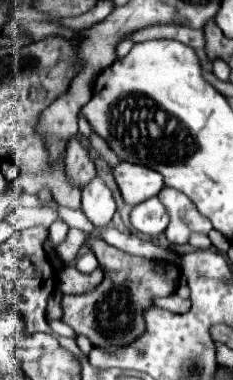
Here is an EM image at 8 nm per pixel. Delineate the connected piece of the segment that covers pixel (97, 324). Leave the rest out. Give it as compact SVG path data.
M91 239L89 247L95 253L97 261L107 267L107 273L105 273L101 285L97 285L97 289L93 289L93 293L63 297L61 321L67 323L75 333L89 337L89 341L95 347L117 349L117 347L133 341L133 337L139 337L143 333L143 329L145 329L143 311L153 305L153 299L169 297L177 291L177 287L159 287L159 283L163 283L165 273L159 271L157 263L151 259L127 255L101 239Z

